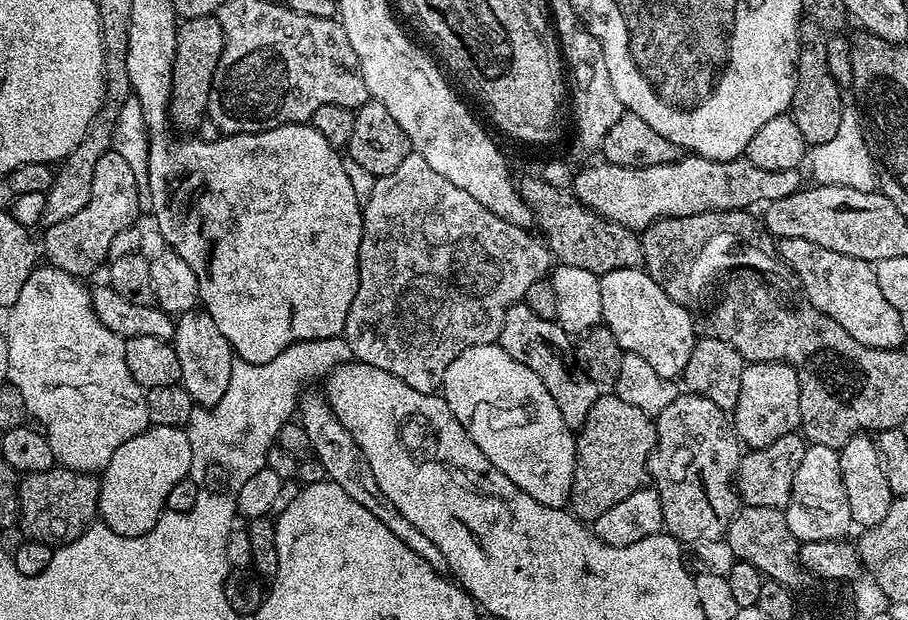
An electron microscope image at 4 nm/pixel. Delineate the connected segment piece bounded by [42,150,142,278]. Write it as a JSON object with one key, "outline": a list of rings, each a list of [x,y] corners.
{"outline":[[[109,151],[98,158],[98,166],[94,166],[94,182],[90,186],[90,202],[74,214],[74,218],[66,218],[62,222],[54,222],[43,230],[42,252],[48,255],[47,263],[53,268],[77,278],[85,278],[100,263],[108,260],[110,241],[122,230],[133,227],[140,216],[140,196],[142,190],[138,182],[134,182],[134,174],[130,165],[124,161],[122,154]]]}

